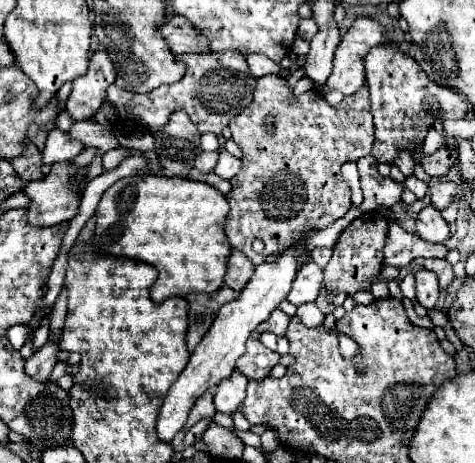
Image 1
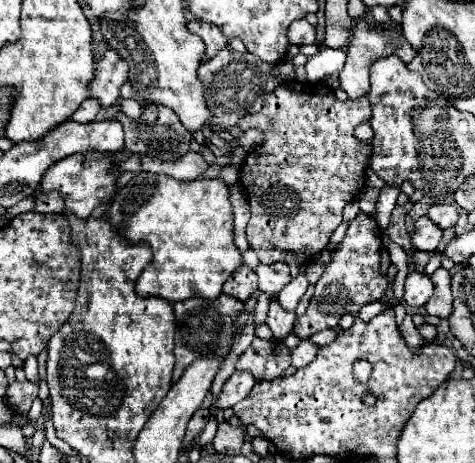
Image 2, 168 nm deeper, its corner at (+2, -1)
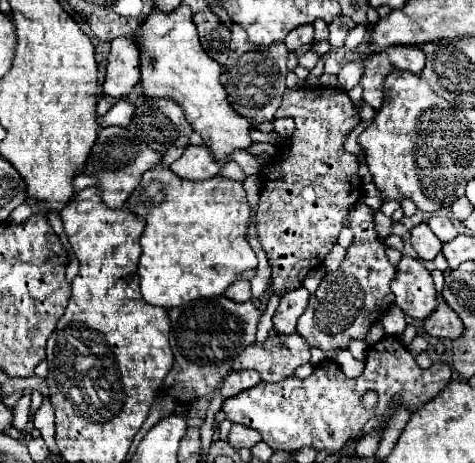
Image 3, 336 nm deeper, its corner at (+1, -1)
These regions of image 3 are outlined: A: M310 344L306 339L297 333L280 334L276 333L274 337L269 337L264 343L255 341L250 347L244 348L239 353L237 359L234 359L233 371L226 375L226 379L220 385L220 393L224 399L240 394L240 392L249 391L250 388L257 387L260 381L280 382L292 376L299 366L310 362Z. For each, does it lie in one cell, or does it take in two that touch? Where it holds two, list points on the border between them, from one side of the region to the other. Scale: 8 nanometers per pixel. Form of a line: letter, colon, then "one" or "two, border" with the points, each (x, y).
A: two, border (233, 371), (245, 368), (255, 369), (259, 373), (261, 380)

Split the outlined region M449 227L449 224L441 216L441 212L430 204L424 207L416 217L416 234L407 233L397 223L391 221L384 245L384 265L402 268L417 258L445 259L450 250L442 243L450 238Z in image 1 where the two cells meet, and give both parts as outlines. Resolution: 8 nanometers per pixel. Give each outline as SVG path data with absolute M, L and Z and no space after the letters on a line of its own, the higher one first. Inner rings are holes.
M430 204L416 217L416 235L425 242L445 243L450 238L449 227L441 212Z
M391 221L384 245L384 265L402 268L417 258L445 259L449 251L442 243L425 242Z

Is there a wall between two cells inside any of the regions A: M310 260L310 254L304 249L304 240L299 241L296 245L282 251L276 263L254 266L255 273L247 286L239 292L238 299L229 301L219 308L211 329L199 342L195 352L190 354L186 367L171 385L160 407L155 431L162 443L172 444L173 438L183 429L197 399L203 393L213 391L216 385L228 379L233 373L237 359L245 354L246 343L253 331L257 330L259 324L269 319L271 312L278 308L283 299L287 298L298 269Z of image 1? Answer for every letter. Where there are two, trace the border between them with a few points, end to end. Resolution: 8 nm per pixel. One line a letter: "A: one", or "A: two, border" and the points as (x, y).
A: one

